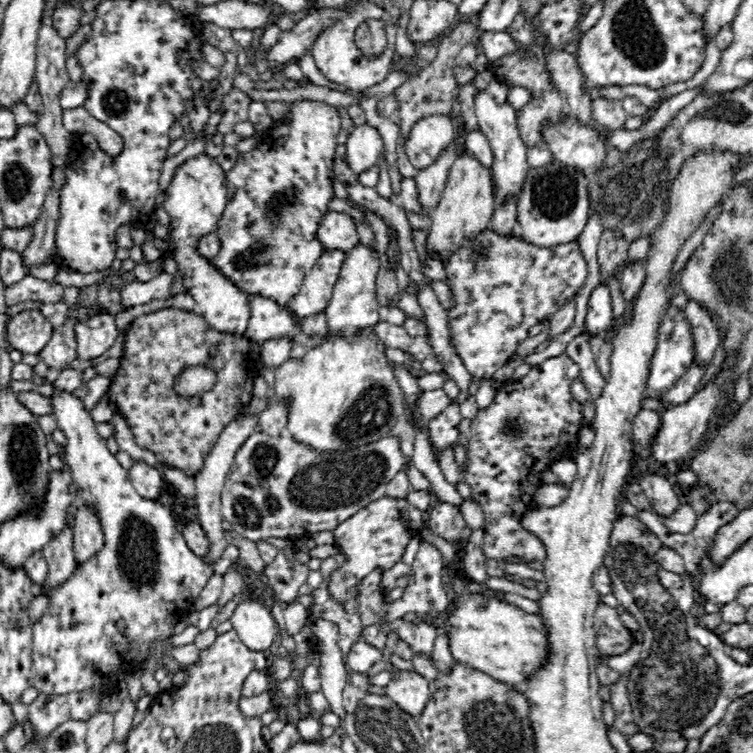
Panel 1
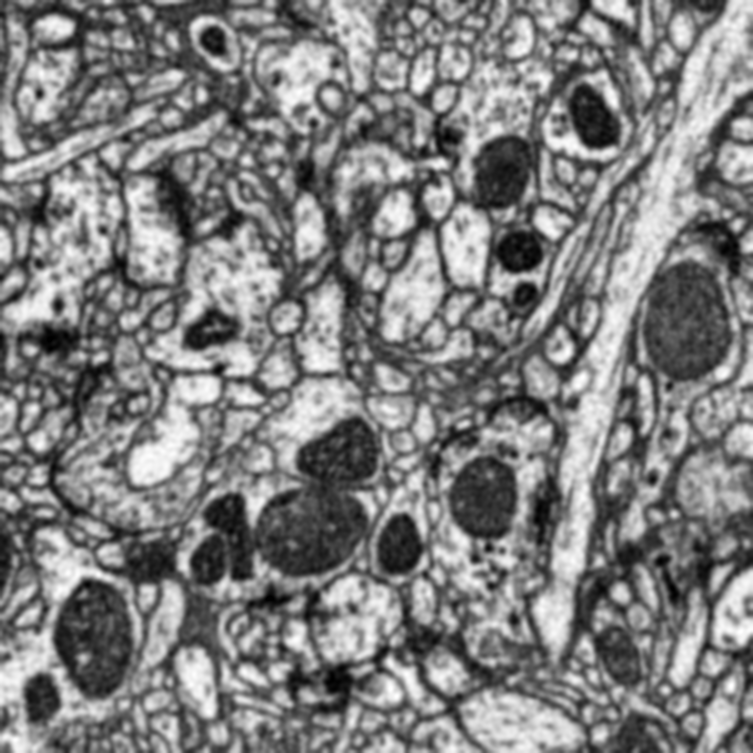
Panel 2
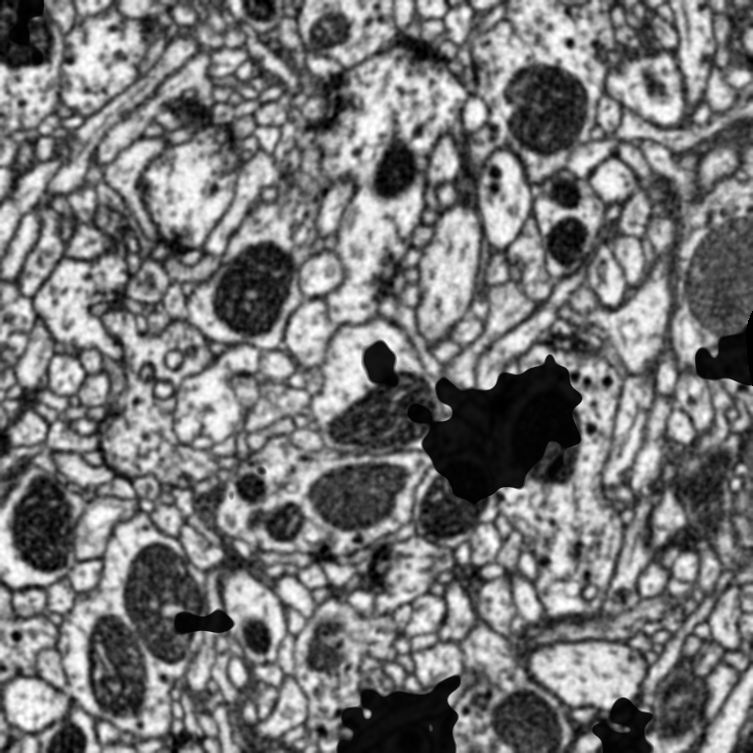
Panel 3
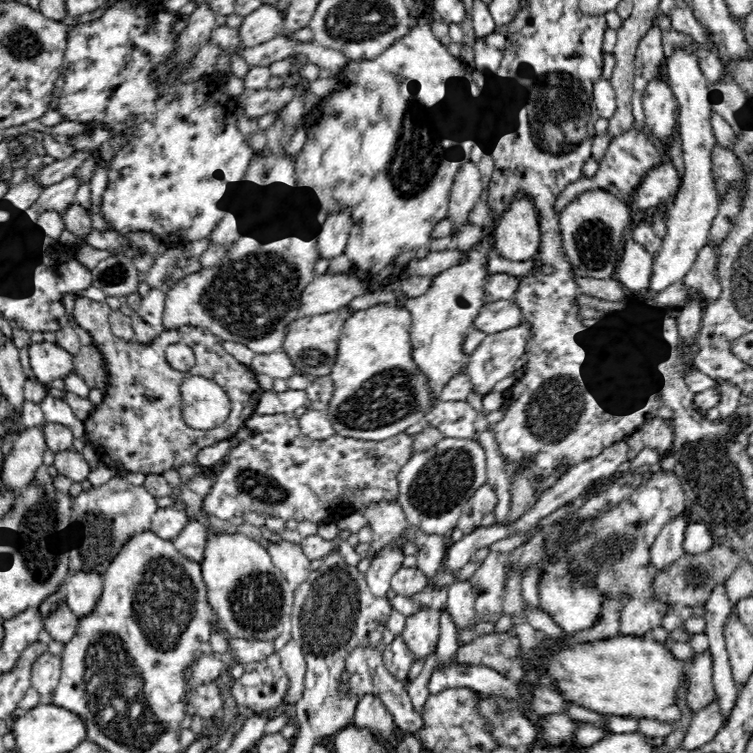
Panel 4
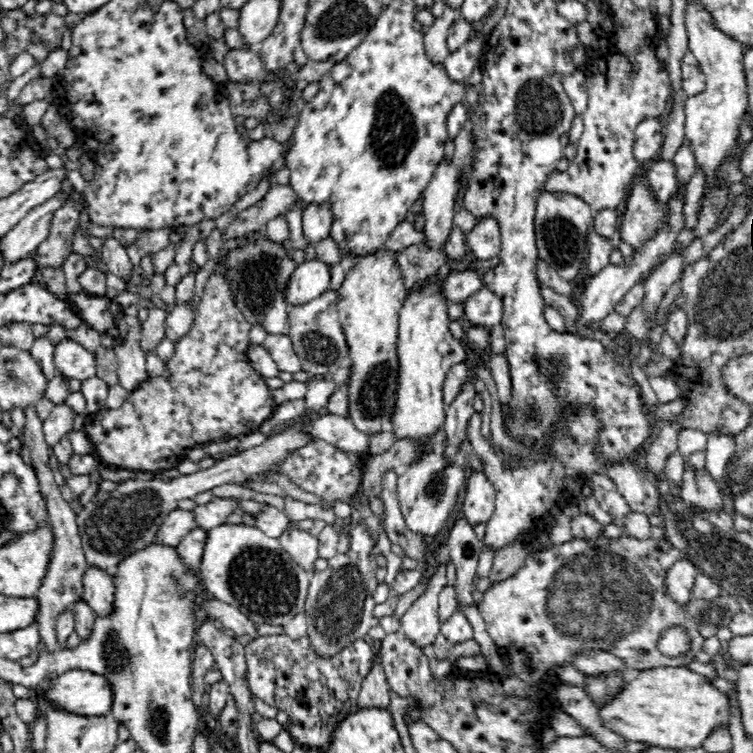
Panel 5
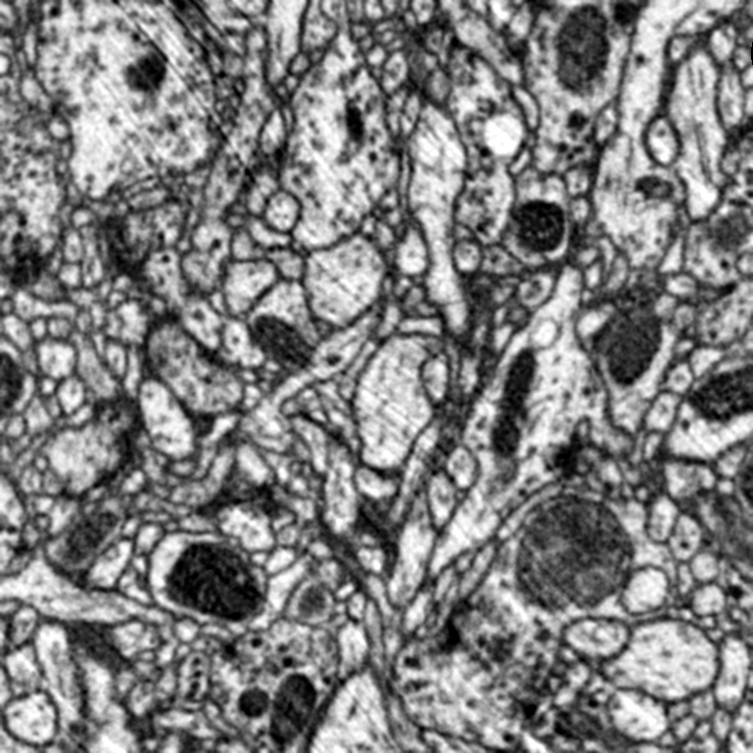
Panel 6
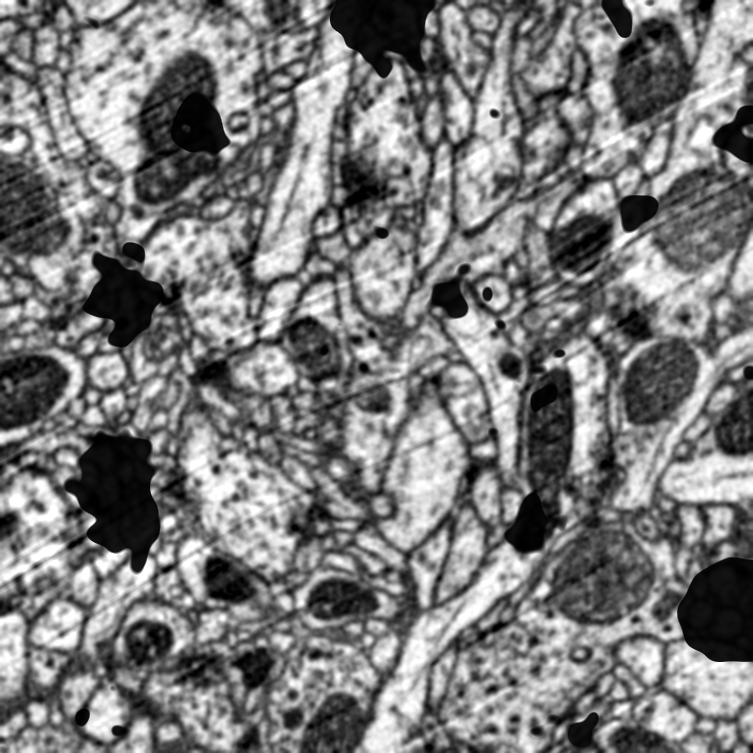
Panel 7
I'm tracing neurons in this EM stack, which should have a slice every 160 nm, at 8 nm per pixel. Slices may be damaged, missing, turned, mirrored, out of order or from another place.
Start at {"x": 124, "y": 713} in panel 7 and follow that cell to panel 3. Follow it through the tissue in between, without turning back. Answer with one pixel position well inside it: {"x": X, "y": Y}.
{"x": 29, "y": 702}

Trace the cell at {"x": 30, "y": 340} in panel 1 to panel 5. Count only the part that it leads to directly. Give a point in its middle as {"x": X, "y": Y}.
{"x": 71, "y": 360}

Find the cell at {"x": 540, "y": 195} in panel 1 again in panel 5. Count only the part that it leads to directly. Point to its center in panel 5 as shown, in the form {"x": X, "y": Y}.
{"x": 561, "y": 222}

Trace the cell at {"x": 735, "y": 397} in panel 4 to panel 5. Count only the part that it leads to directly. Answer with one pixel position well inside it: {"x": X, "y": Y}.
{"x": 700, "y": 490}

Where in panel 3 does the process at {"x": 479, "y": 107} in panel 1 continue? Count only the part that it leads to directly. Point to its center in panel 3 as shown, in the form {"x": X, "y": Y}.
{"x": 505, "y": 196}

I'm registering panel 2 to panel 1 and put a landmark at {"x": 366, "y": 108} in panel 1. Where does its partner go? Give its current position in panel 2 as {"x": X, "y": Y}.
{"x": 322, "y": 169}

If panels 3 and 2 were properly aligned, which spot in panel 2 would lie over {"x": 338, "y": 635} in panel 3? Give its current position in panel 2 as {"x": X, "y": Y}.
{"x": 274, "y": 689}

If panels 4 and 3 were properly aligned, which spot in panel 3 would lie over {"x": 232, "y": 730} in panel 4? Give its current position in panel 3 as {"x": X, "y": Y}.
{"x": 227, "y": 739}

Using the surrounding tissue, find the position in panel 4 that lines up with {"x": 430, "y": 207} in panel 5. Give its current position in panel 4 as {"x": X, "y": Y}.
{"x": 453, "y": 224}

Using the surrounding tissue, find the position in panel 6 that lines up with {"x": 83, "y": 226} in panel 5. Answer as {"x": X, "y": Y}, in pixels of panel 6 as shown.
{"x": 56, "y": 196}

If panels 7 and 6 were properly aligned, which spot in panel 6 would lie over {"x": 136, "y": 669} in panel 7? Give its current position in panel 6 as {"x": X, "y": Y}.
{"x": 80, "y": 666}

